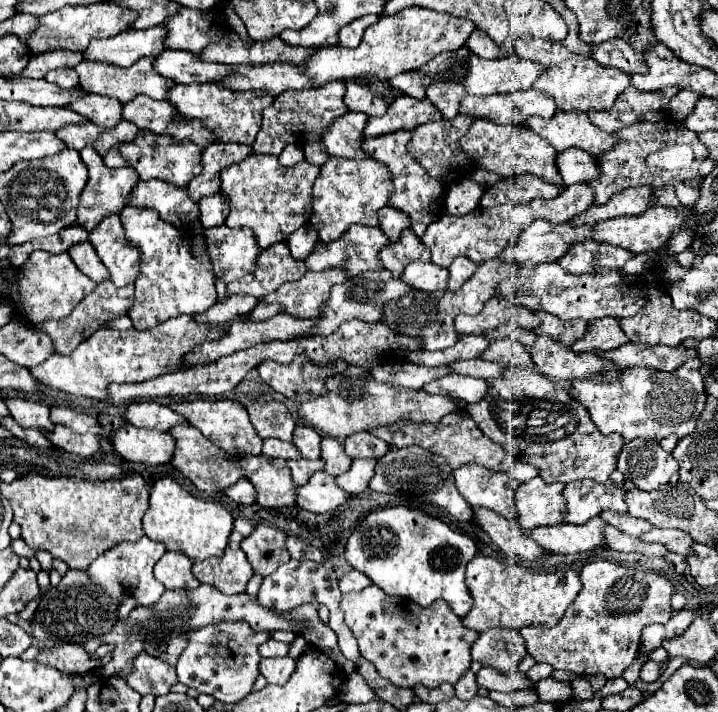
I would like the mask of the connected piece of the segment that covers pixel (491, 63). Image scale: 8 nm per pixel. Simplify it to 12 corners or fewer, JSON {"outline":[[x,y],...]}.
{"outline":[[466,46],[420,72],[444,118],[464,96],[528,90],[544,66],[520,56],[484,60]]}

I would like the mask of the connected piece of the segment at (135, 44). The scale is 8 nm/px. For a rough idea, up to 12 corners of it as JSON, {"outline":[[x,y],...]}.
{"outline":[[164,26],[92,40],[84,58],[128,68],[156,58]]}

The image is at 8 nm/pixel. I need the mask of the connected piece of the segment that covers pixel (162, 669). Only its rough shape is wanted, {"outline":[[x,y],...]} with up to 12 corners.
{"outline":[[146,652],[124,678],[142,696],[164,696],[178,682],[174,666]]}

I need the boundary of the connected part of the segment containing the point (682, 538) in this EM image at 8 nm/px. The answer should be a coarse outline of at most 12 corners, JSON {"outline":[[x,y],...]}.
{"outline":[[652,528],[640,538],[664,544],[682,556],[694,554],[692,538],[680,530]]}

